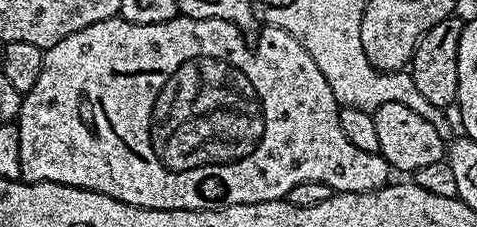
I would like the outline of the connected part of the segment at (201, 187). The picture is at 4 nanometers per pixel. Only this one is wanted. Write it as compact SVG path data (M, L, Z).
M115 17L88 25L88 29L80 29L64 37L64 41L56 41L56 45L45 48L40 78L30 91L23 94L22 108L16 120L20 129L22 179L28 183L63 183L69 187L88 189L133 207L153 211L219 211L222 207L232 205L285 200L288 189L304 181L324 181L324 185L336 193L368 193L387 186L392 179L390 162L378 153L364 153L364 149L356 149L356 145L344 137L344 129L340 129L338 120L340 105L336 97L332 97L332 89L328 89L324 73L316 69L316 61L308 57L304 45L300 45L300 41L296 41L296 37L284 29L269 25L261 28L258 37L258 44L253 51L246 44L247 36L228 21L179 17L156 25L140 25Z

